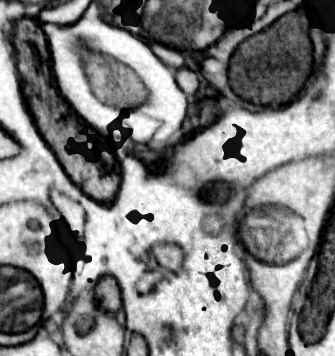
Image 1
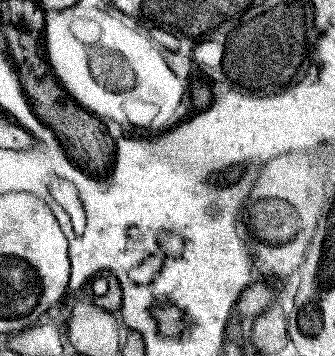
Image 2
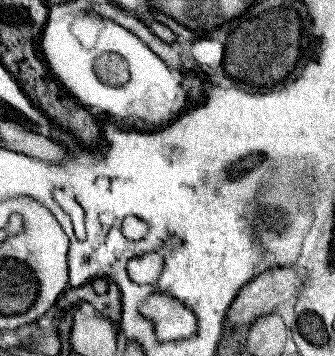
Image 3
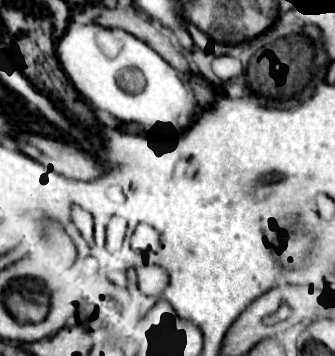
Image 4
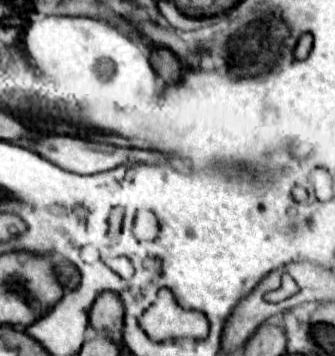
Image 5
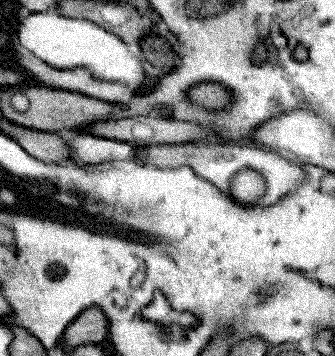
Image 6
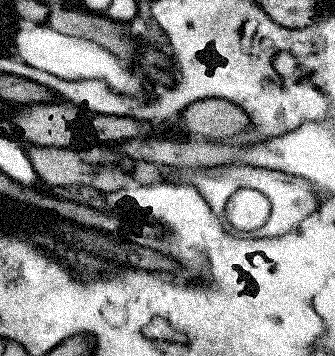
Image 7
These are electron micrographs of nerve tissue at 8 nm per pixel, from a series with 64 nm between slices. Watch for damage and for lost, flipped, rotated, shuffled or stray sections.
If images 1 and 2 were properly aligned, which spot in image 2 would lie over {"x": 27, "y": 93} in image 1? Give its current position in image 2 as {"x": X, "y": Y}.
{"x": 25, "y": 81}

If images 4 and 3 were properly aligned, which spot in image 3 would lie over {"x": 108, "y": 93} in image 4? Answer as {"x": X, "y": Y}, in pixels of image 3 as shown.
{"x": 90, "y": 82}

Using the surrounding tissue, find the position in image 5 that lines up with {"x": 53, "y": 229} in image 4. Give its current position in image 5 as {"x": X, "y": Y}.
{"x": 52, "y": 221}

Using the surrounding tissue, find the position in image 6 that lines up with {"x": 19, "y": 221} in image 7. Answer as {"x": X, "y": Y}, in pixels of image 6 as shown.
{"x": 19, "y": 206}

